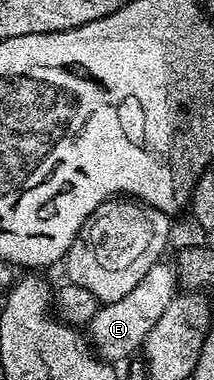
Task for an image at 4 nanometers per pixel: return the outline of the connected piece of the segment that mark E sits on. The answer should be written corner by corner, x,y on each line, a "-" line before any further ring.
161,260
138,280
138,285
131,292
126,292
122,300
105,302
97,309
96,314
87,324
86,333
92,341
91,349
106,362
120,364
123,358
128,358
132,353
139,351
143,342
154,326
158,316
170,304
170,300
178,293
178,282
170,269
169,263

